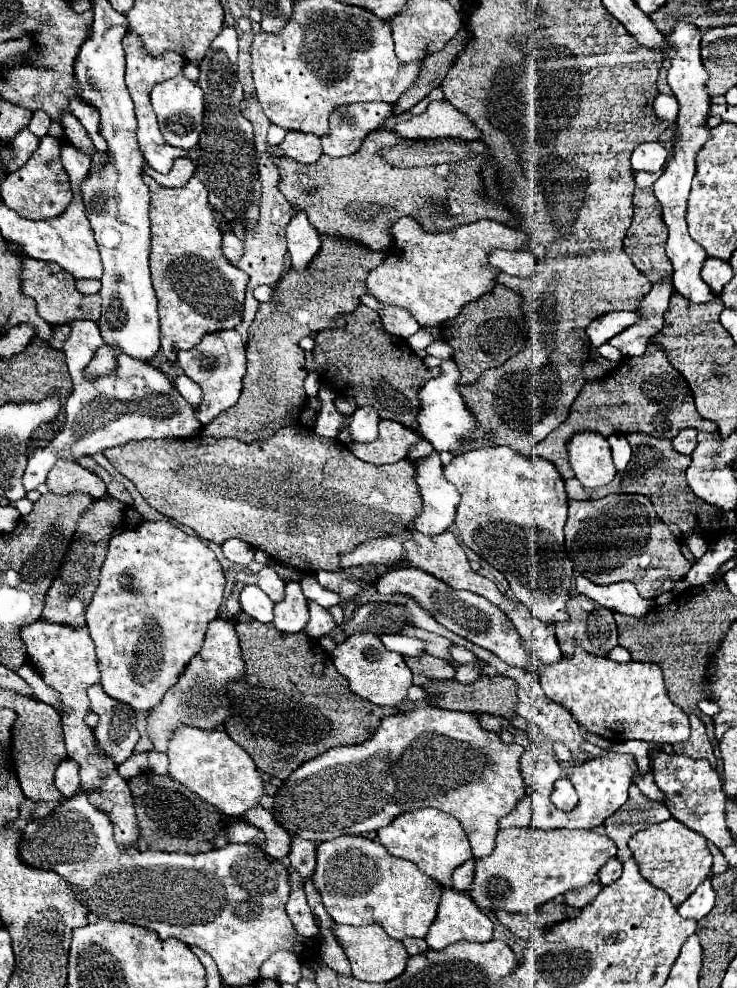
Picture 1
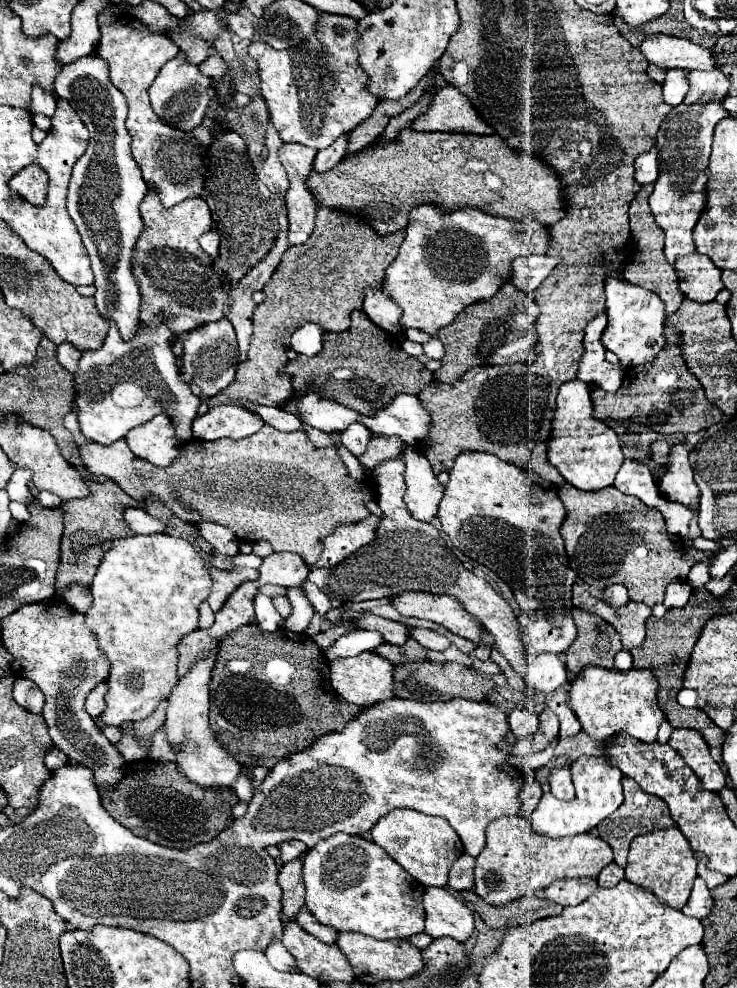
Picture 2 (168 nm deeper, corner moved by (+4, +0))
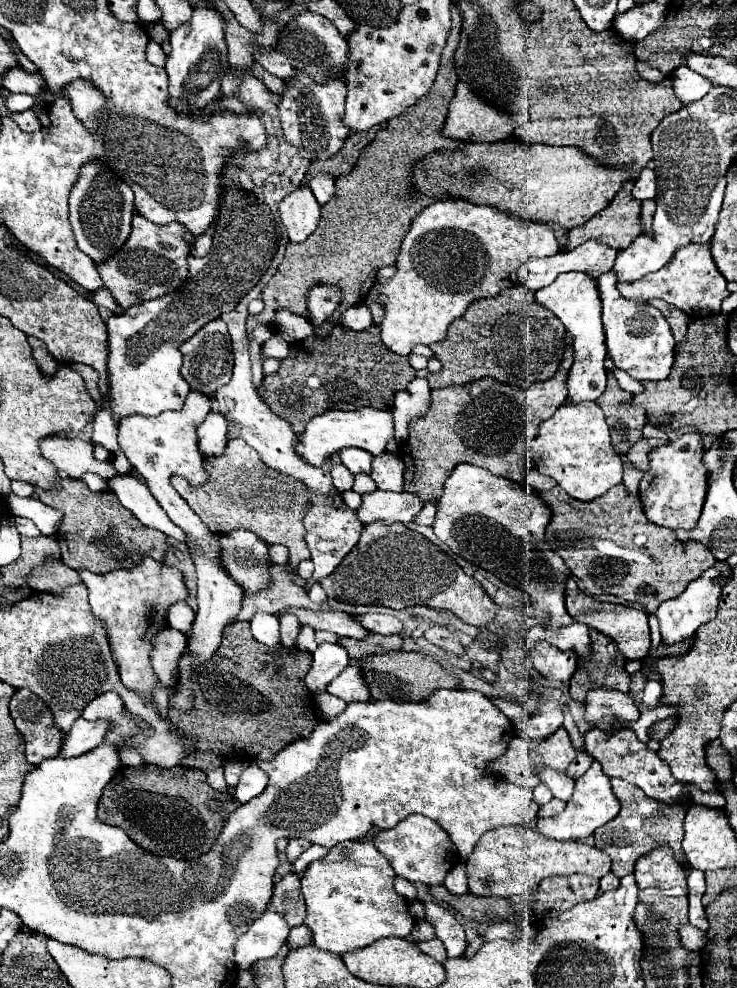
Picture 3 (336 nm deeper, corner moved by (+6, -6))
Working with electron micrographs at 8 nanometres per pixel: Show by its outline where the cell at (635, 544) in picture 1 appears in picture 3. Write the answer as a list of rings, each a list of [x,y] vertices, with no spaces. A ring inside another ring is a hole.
[[[622,484],[590,502],[574,500],[558,486],[540,492],[540,496],[552,510],[546,528],[550,546],[564,558],[584,592],[592,596],[612,594],[626,602],[638,602],[646,614],[654,614],[664,600],[680,596],[692,580],[716,562],[706,546],[680,542],[670,528],[650,524],[636,498],[630,498]]]

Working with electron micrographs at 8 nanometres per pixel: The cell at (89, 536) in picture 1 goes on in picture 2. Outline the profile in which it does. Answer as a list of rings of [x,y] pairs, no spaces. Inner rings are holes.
[[[84,478],[90,494],[80,500],[68,500],[62,502],[60,510],[64,512],[64,534],[61,539],[60,568],[56,574],[56,590],[60,586],[68,586],[68,582],[84,582],[86,586],[92,584],[92,578],[106,554],[110,550],[112,540],[124,538],[124,536],[134,536],[134,532],[128,528],[124,520],[124,510],[126,508],[144,508],[144,502],[136,502],[130,498],[120,486],[114,482],[94,482]]]

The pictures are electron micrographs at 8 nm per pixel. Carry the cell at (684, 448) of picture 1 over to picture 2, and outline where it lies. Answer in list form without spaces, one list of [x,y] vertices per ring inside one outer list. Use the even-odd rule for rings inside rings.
[[[672,434],[672,436],[658,436],[652,444],[650,444],[650,458],[664,466],[664,458],[668,456],[668,450],[672,448],[672,444],[684,442],[684,434]]]

